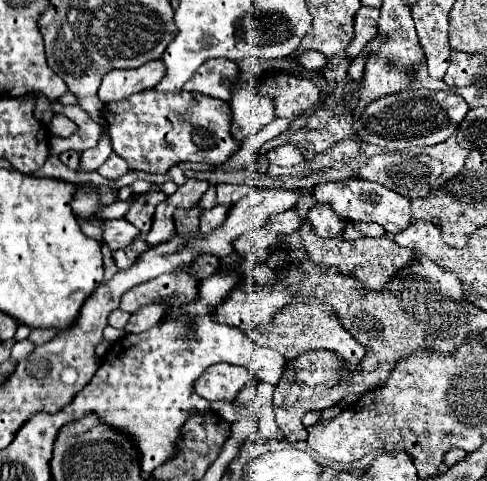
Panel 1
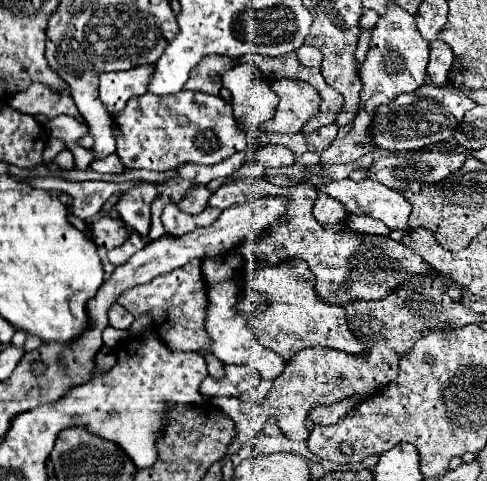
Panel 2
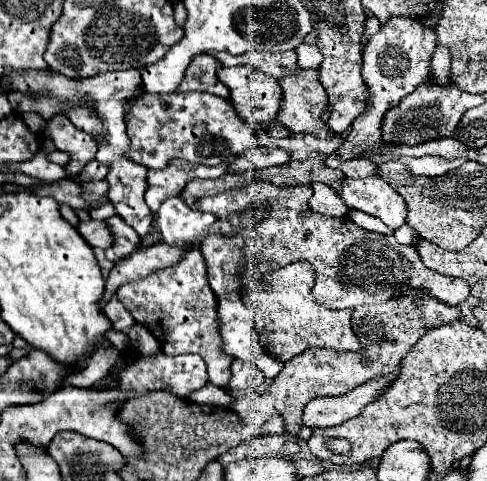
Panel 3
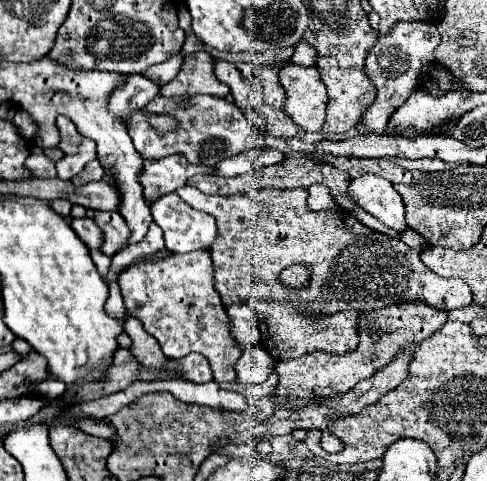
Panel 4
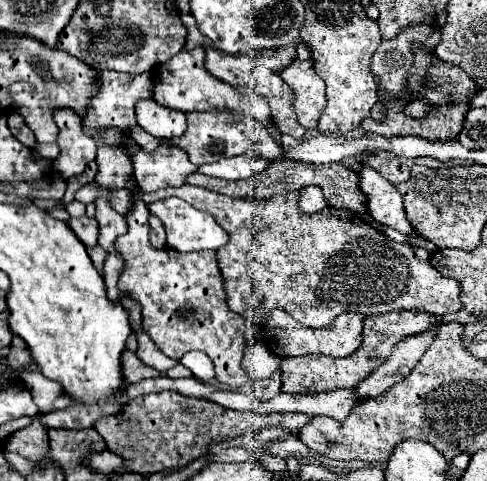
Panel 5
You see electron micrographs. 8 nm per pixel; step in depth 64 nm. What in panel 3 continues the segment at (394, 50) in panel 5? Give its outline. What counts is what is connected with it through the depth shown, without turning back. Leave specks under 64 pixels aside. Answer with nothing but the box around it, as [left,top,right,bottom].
[332,16,436,160]

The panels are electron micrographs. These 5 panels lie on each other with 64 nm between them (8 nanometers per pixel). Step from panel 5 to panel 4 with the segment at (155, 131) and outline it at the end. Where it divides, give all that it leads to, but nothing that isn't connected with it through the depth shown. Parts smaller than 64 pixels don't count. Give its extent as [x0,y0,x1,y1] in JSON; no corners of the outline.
[150,116,176,132]

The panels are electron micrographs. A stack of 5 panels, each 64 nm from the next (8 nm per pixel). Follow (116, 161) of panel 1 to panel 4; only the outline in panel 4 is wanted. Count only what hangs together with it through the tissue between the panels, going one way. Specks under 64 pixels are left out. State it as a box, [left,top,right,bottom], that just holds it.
[78,160,104,184]

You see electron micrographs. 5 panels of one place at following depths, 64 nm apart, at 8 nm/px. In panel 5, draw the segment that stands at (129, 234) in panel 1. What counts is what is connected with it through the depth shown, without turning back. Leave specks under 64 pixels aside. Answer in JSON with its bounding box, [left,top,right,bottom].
[68,216,96,248]

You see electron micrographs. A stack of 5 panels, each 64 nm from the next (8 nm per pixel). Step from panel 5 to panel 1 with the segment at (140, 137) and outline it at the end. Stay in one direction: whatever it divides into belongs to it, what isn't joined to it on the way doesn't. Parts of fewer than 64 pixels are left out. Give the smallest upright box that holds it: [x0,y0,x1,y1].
[102,88,240,174]

